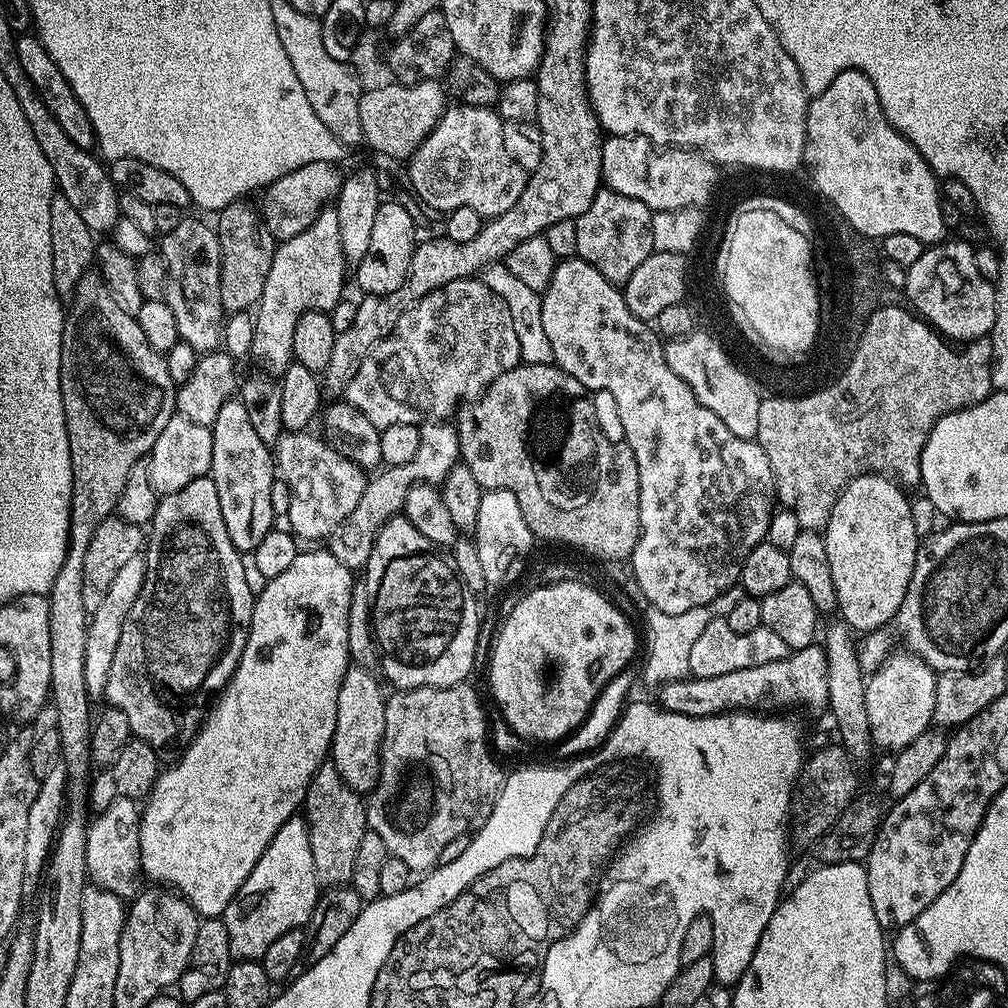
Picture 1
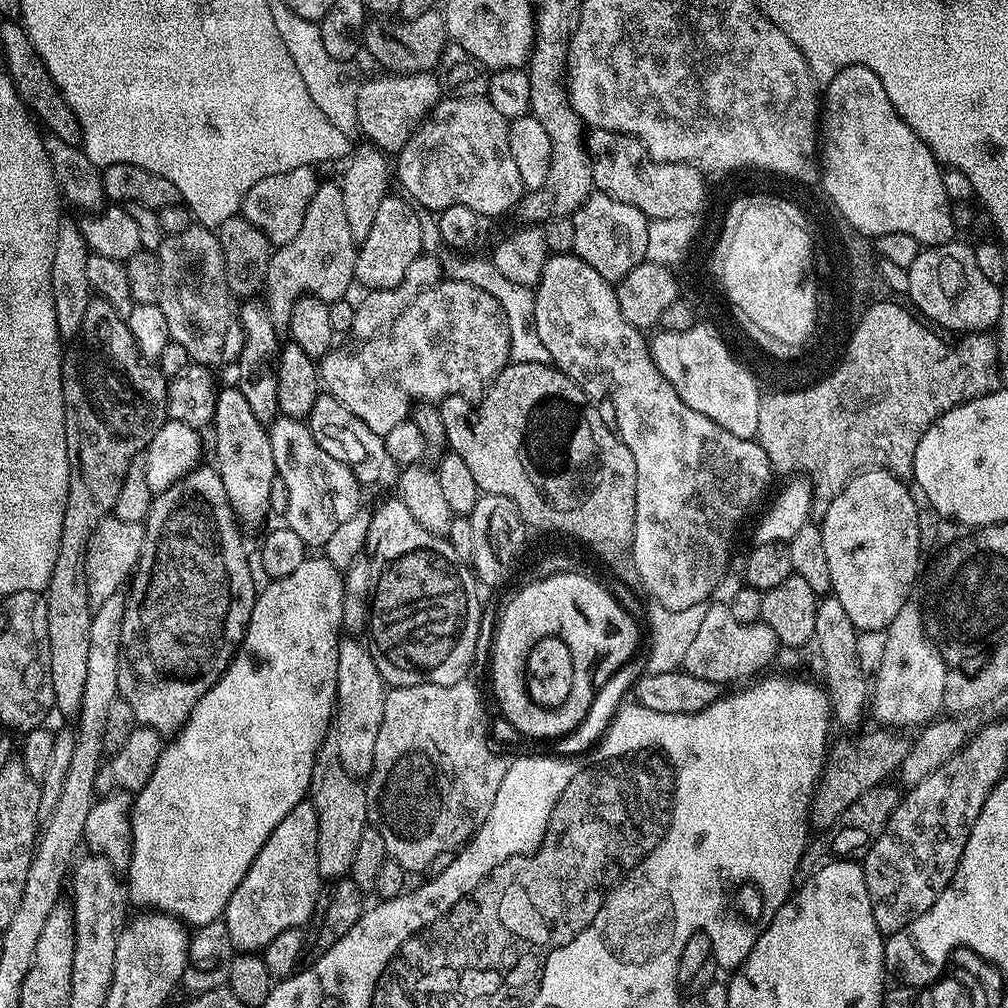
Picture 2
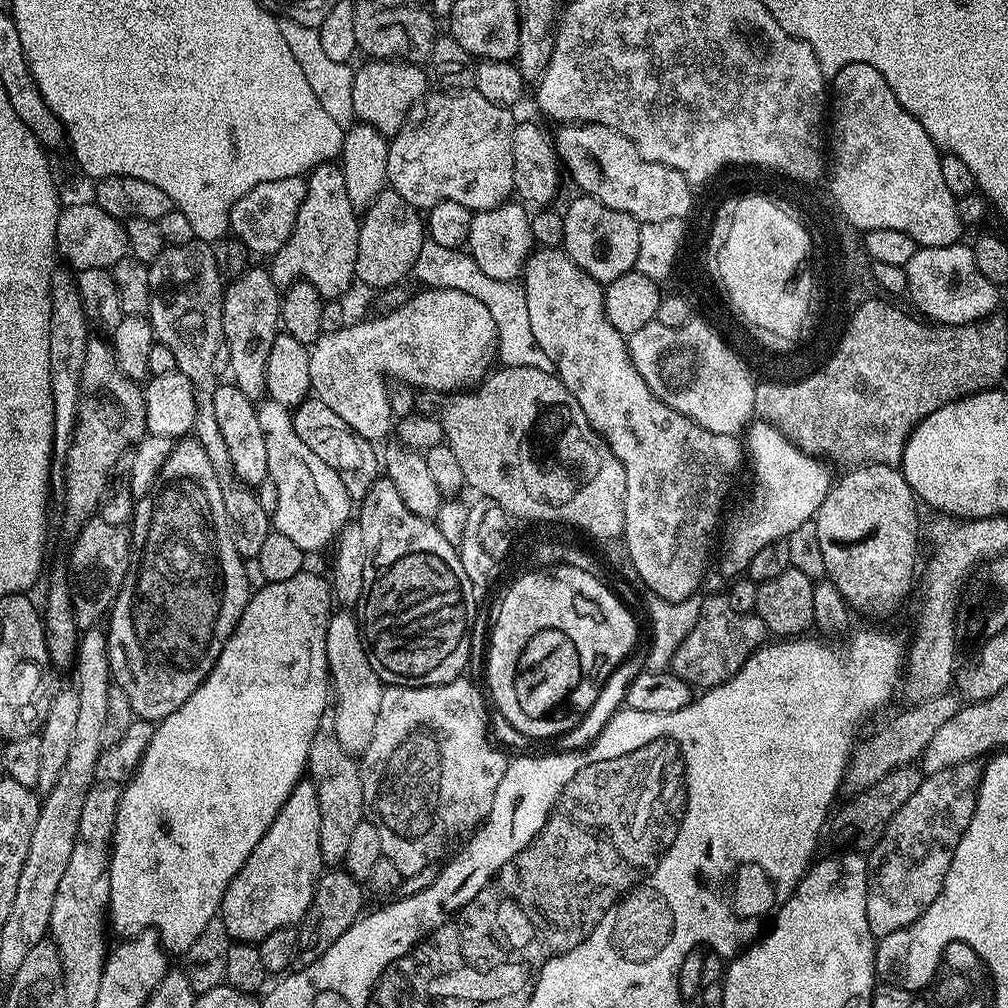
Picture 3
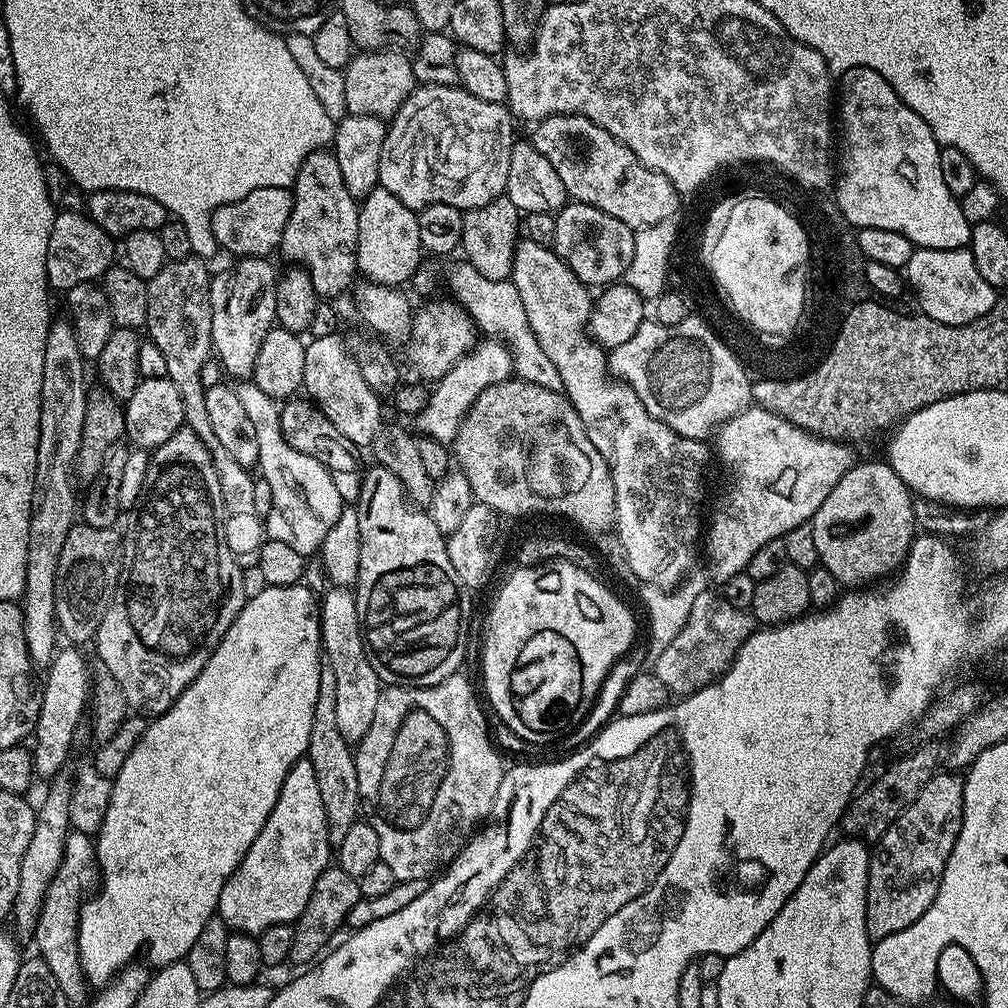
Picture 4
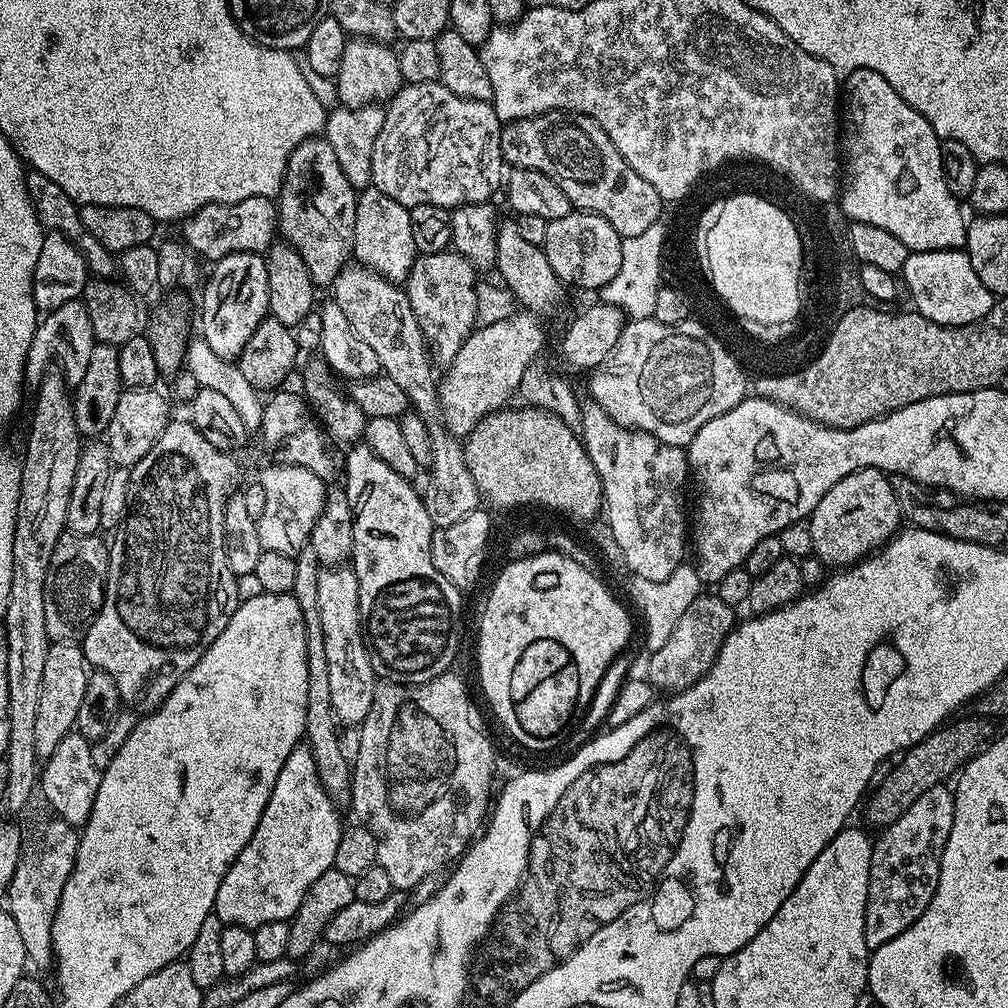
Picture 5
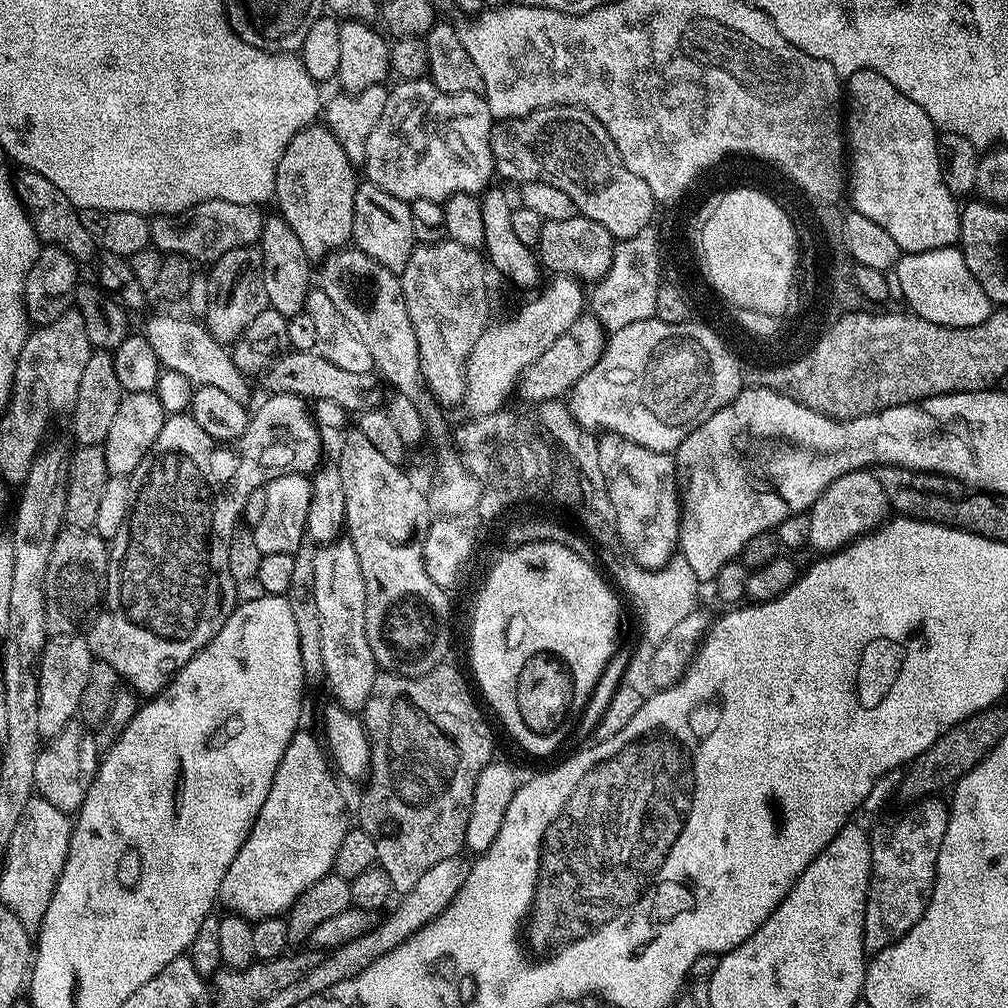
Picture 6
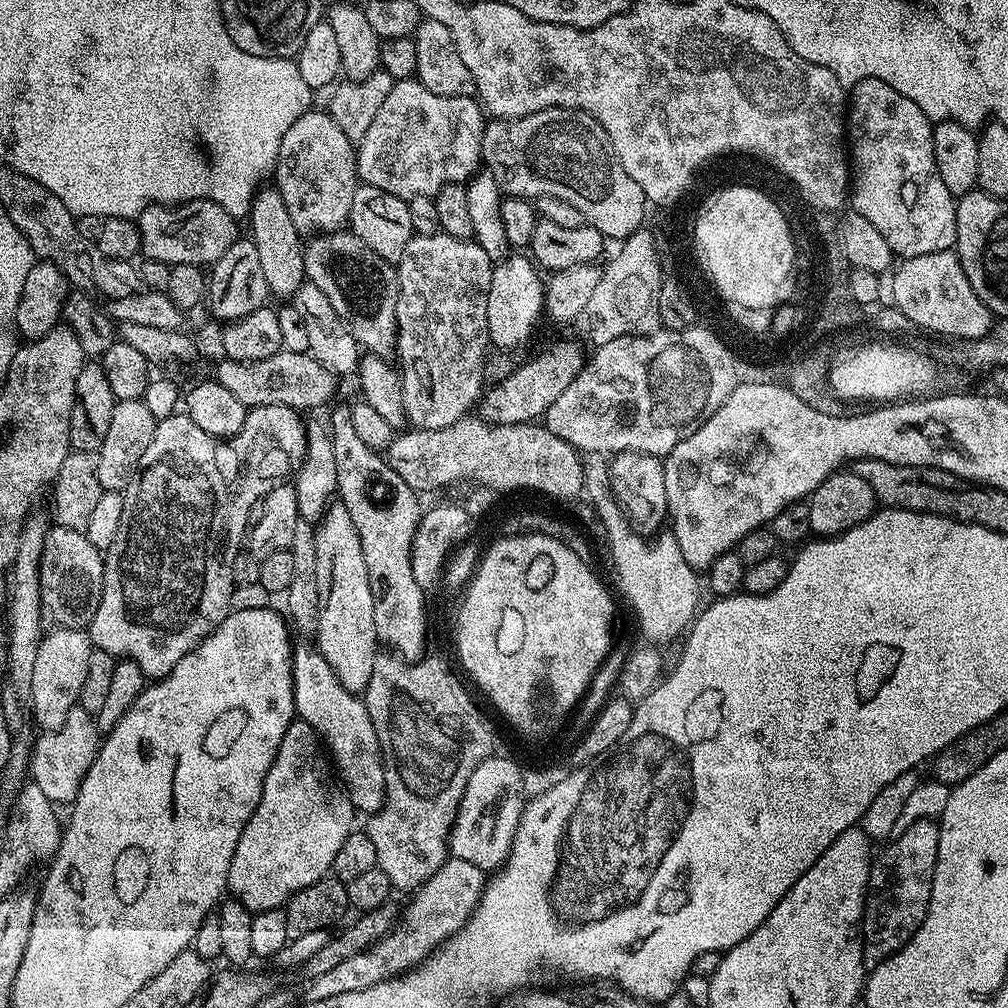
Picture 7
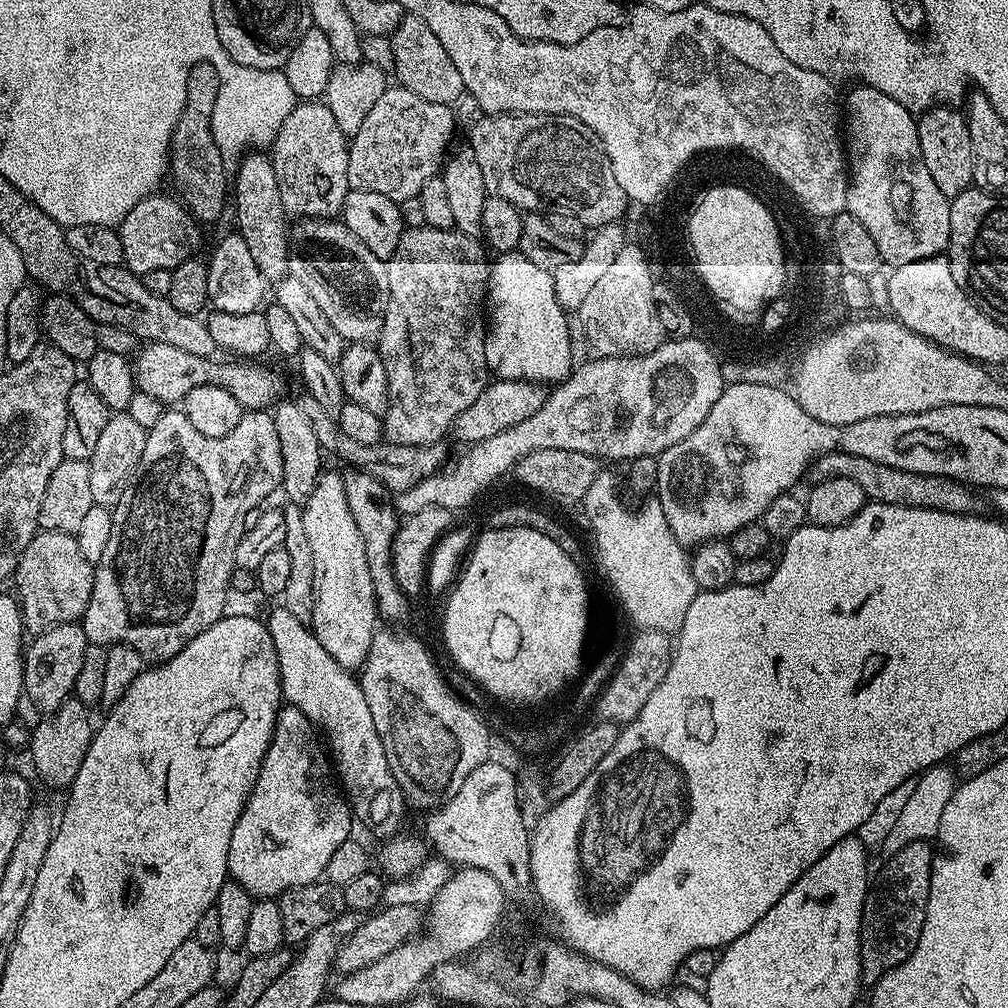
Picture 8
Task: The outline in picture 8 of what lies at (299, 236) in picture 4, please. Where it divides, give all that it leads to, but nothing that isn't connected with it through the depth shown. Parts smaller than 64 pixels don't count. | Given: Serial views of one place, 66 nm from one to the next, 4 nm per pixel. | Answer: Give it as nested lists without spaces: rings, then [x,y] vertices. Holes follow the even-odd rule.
[[[300,102],[282,122],[275,140],[270,145],[272,165],[278,178],[278,190],[282,194],[282,206],[292,218],[336,218],[344,211],[344,200],[349,194],[348,145],[349,137],[340,129],[337,119],[324,102]]]

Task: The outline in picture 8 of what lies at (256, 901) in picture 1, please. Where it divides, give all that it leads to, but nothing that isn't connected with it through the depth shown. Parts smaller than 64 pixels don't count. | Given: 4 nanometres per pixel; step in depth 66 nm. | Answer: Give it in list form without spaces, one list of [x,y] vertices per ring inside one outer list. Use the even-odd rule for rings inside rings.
[[[291,706],[281,707],[280,713],[276,715],[272,741],[264,755],[252,793],[248,795],[234,832],[230,834],[229,877],[254,898],[278,898],[294,886],[317,883],[323,877],[326,862],[330,862],[334,850],[338,850],[338,846],[342,846],[342,842],[353,835],[352,809],[334,779],[329,757],[322,744],[320,749],[316,736],[317,729],[310,718],[302,714],[302,710]]]

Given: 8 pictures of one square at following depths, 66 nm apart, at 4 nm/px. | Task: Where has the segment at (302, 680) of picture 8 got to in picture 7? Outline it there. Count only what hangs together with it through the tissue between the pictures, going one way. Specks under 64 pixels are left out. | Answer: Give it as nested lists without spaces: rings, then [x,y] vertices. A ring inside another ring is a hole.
[[[297,647],[292,653],[291,662],[296,716],[315,730],[323,747],[330,753],[331,763],[353,809],[357,813],[379,812],[384,804],[384,756],[380,752],[378,734],[374,734],[374,722],[370,722],[363,699],[338,682],[319,648]]]

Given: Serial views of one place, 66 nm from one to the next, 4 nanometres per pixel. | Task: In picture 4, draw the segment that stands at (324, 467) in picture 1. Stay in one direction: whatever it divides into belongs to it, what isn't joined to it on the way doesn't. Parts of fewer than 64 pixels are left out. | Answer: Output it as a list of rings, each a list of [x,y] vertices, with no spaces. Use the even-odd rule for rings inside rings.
[[[251,382],[235,385],[238,402],[246,410],[246,418],[254,422],[254,434],[258,434],[258,472],[270,484],[273,502],[266,517],[267,539],[284,542],[308,558],[319,553],[330,526],[338,520],[338,514],[346,507],[340,499],[336,477],[314,458],[294,450],[280,430],[281,405],[270,394],[262,394]]]

